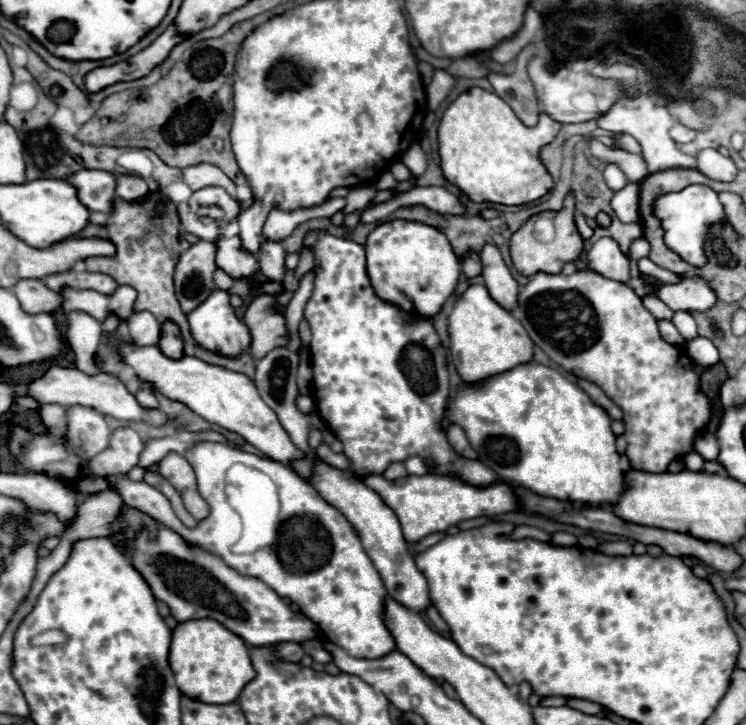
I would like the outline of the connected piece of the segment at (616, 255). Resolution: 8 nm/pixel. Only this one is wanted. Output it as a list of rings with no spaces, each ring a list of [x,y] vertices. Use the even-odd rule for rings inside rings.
[[[601,238],[595,242],[587,254],[589,268],[597,274],[617,280],[617,282],[629,282],[629,258],[619,250],[617,242],[611,238]]]

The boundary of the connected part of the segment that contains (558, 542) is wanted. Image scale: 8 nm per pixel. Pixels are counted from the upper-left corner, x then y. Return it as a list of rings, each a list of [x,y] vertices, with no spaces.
[[[555,532],[551,536],[551,542],[555,546],[575,546],[577,544],[577,538],[573,534],[567,534],[567,532]]]

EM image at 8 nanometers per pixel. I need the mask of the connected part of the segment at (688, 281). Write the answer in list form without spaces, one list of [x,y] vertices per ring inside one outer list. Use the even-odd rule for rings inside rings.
[[[641,274],[645,286],[649,286],[657,298],[661,298],[671,310],[687,310],[687,312],[705,312],[709,310],[717,296],[713,288],[703,280],[703,276],[679,276],[675,284],[661,284],[649,274]]]

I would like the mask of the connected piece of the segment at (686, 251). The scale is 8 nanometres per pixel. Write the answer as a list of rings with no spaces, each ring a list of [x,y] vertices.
[[[691,184],[679,192],[659,194],[653,200],[651,208],[653,208],[655,218],[661,222],[665,246],[671,252],[675,252],[683,262],[697,266],[697,268],[703,268],[703,264],[707,264],[707,260],[709,260],[707,252],[705,252],[705,242],[707,242],[707,234],[709,234],[711,226],[727,222],[725,210],[717,198],[717,192],[711,190],[709,186]]]

